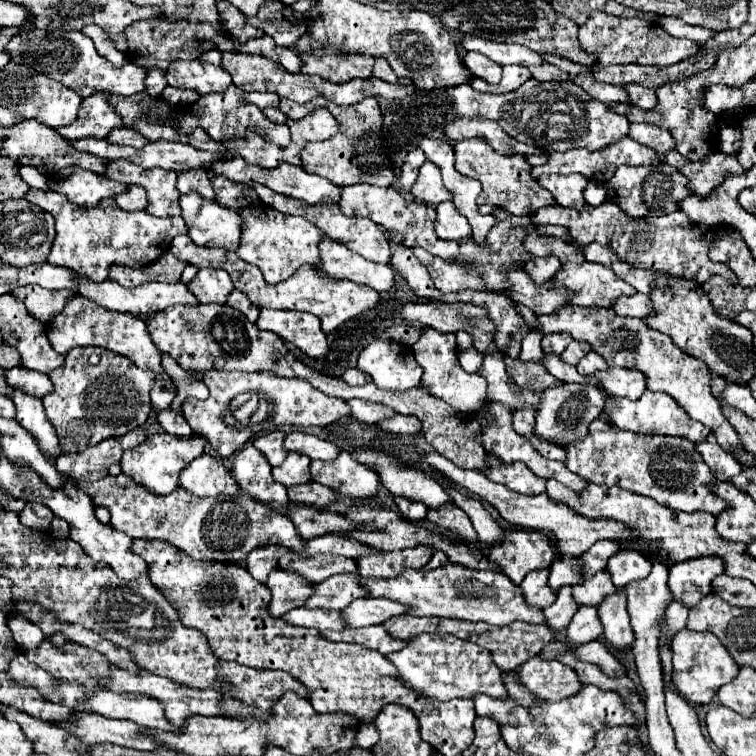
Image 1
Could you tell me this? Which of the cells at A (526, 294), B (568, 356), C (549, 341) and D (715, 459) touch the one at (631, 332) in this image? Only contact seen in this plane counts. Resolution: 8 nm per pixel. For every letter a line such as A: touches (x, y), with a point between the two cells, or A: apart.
A: touches (553, 312)
B: touches (584, 341)
C: touches (560, 332)
D: touches (719, 444)

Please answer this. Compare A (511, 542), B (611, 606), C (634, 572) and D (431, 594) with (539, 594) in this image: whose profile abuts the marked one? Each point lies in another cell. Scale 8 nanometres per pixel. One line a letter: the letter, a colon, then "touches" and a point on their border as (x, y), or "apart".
A: touches (532, 571)
B: apart
C: apart
D: touches (526, 601)

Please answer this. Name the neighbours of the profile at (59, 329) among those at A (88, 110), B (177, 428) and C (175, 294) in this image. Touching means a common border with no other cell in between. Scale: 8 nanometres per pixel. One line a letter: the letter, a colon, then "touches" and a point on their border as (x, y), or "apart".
A: apart
B: touches (162, 409)
C: touches (111, 309)

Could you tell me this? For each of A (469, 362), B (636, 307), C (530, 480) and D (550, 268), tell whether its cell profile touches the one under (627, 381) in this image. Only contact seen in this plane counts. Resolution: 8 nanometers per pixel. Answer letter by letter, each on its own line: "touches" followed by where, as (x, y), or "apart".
A: apart
B: apart
C: apart
D: apart

